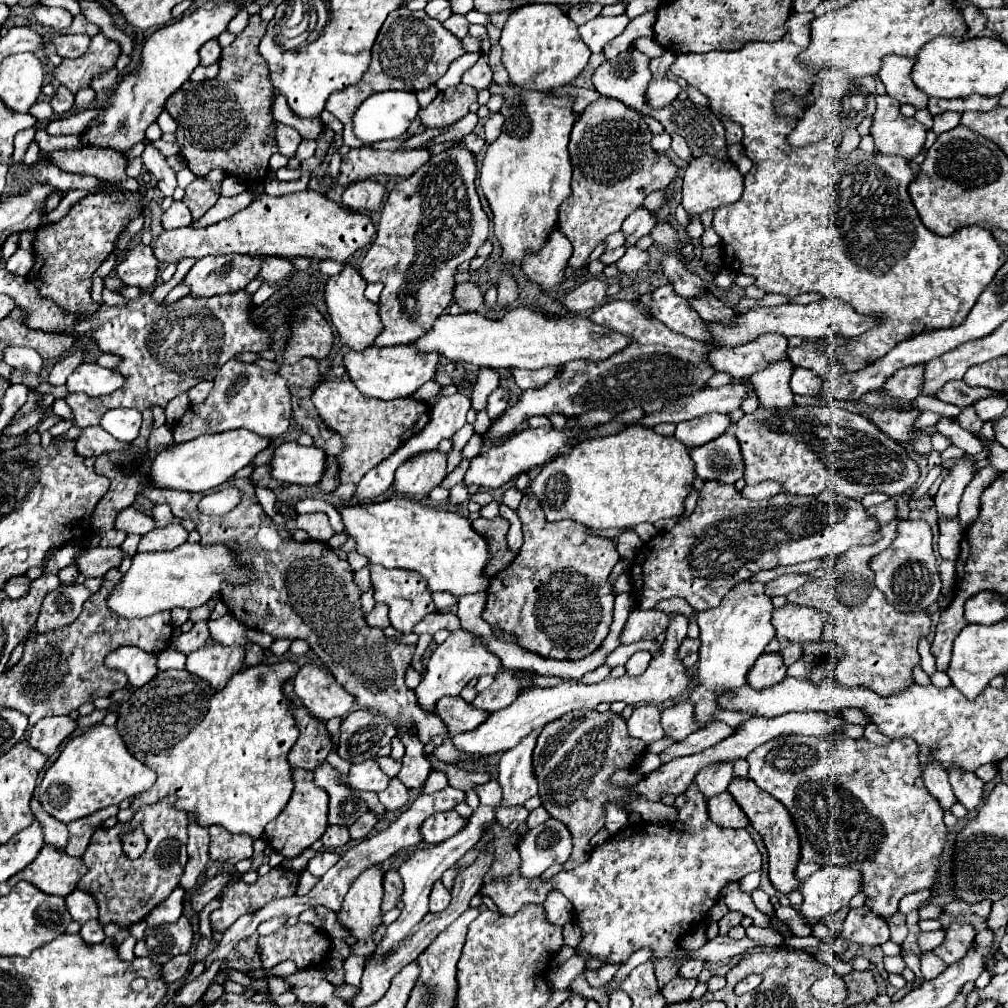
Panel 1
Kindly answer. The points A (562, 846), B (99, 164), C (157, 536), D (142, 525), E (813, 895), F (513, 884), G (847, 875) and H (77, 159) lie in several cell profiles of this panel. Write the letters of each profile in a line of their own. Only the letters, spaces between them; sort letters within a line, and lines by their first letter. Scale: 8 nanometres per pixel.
A
B H
C
D
E G
F

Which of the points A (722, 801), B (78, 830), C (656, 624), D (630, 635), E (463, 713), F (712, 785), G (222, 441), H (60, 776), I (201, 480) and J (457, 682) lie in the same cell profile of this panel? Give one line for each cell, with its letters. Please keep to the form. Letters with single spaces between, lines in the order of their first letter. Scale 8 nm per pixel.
A
B
C D
E
F
G I
H
J

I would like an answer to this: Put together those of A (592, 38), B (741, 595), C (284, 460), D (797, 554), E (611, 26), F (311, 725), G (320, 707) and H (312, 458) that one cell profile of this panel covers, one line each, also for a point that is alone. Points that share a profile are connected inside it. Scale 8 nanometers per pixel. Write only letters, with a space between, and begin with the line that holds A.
A E
B
C H
D
F
G

